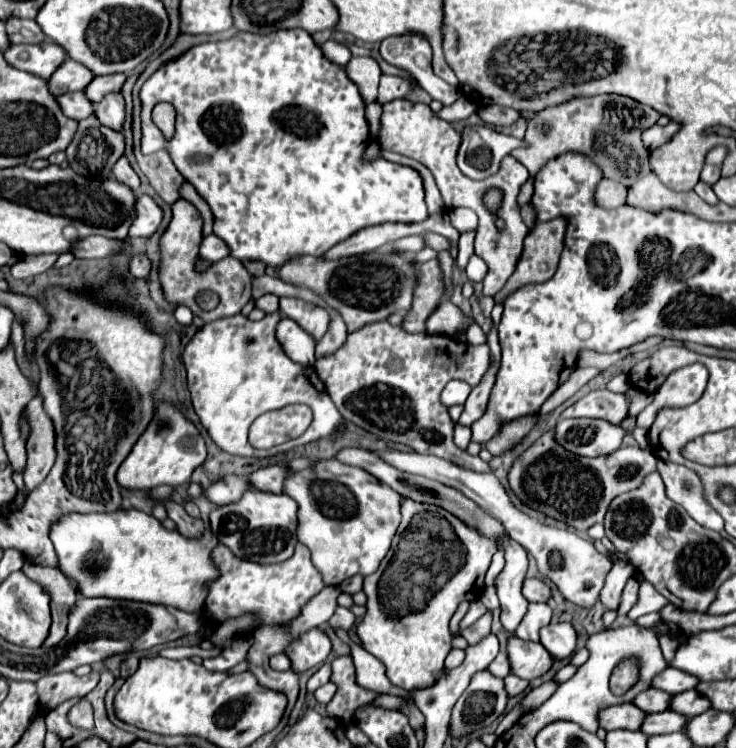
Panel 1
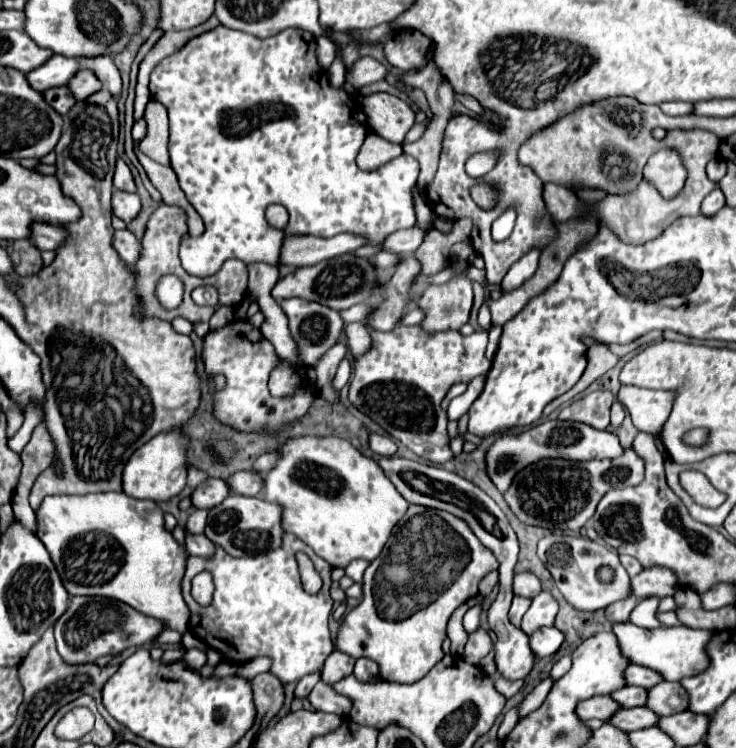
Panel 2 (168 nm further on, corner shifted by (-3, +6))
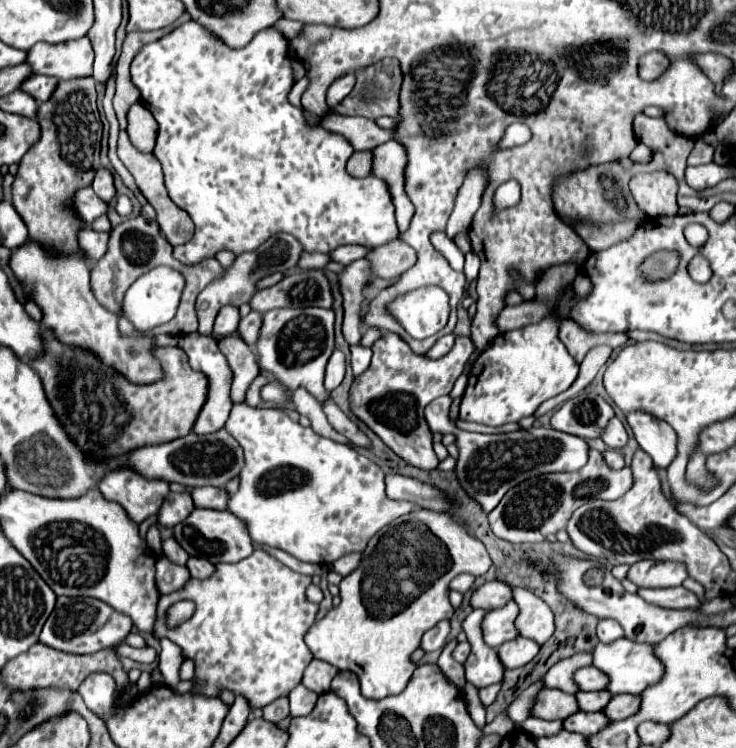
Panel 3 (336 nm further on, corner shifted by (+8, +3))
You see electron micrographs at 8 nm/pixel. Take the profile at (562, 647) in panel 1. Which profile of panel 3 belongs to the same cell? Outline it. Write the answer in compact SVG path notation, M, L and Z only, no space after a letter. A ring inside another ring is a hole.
M515 637L509 643L503 643L499 647L499 659L505 663L505 669L517 669L527 665L535 655L539 653L539 645L533 639Z

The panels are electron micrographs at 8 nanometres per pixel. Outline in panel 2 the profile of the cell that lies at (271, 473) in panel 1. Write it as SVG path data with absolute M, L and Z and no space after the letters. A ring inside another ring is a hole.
M242 470L232 474L226 480L226 484L232 494L240 494L240 496L258 496L262 492L262 476L252 470Z

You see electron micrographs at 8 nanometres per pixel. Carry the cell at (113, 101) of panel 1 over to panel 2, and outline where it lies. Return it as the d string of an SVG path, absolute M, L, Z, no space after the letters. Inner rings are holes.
M110 56L84 58L84 60L78 60L78 64L80 64L82 68L88 68L88 70L96 72L102 88L108 90L108 92L112 92L112 96L118 96L118 94L120 94L120 88L122 88L120 72L118 72L118 68L114 66L114 62L112 62Z

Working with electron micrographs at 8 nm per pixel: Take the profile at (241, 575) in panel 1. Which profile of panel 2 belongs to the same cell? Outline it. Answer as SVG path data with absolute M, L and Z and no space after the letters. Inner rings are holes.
M284 534L284 544L266 556L232 558L222 548L216 548L214 558L210 560L188 556L182 596L190 608L190 630L196 638L218 650L222 658L232 664L244 664L252 658L268 656L272 660L270 674L276 674L286 686L318 672L334 650L328 630L328 616L332 612L332 598L328 594L330 582L330 564L316 556L312 548L294 534ZM298 552L310 556L314 570L324 582L318 594L308 594L302 588L296 562ZM202 570L208 570L214 578L214 598L208 608L196 604L190 596L190 582Z

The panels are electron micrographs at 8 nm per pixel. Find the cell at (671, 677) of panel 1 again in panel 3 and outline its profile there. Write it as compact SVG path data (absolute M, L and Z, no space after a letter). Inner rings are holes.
M597 667L579 669L575 675L575 681L581 687L581 691L601 691L609 685L609 677L603 671L599 671Z

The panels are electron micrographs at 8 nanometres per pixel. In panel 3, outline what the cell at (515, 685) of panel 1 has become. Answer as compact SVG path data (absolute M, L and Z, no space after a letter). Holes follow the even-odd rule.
M497 683L497 685L489 685L489 687L479 689L479 697L481 697L483 705L491 705L491 703L495 701L495 697L497 697L497 693L499 693L499 691L501 691L501 683Z

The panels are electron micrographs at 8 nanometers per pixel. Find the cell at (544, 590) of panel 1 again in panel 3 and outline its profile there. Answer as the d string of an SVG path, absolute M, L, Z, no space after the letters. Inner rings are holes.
M495 579L495 581L491 581L491 583L481 585L481 587L473 593L471 605L473 605L475 609L491 611L491 609L503 607L503 605L509 603L511 599L513 599L513 585Z

